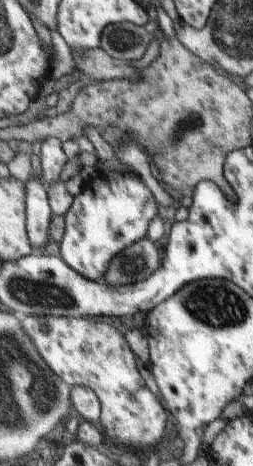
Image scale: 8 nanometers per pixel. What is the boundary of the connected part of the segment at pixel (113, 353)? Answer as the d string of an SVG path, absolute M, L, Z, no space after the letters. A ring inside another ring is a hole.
M66 316L21 317L21 326L41 358L63 382L69 386L83 385L96 392L102 408L99 426L109 442L119 446L129 442L133 448L143 446L143 450L149 450L149 444L157 444L159 436L164 440L167 414L157 396L145 386L133 352L125 346L125 336L117 328L103 320ZM43 324L46 331L41 329Z

